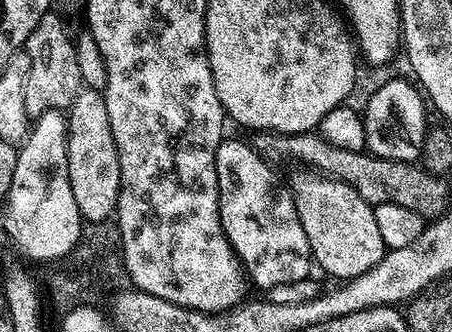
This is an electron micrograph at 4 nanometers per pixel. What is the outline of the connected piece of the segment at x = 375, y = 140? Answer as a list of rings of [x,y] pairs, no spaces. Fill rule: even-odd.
[[[395,78],[392,82],[385,83],[368,100],[367,110],[362,111],[367,150],[377,158],[409,163],[422,159],[423,142],[427,139],[429,129],[428,107],[425,105],[424,95],[410,81],[408,82],[402,82],[401,79]],[[423,102],[425,107],[423,107]]]

